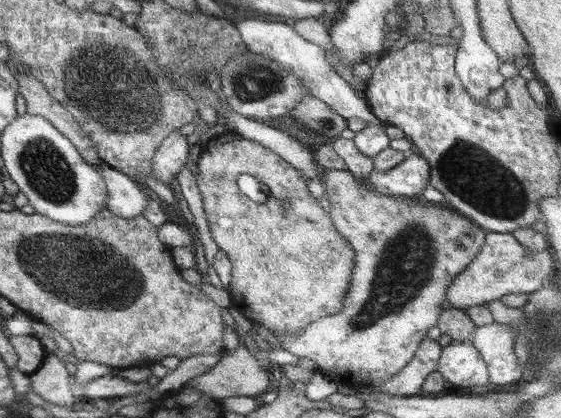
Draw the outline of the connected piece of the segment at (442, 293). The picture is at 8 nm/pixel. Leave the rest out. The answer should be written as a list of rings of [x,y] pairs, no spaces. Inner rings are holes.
[[[322,168],[322,181],[321,183],[327,189],[326,193],[331,200],[331,209],[328,213],[337,228],[339,235],[348,241],[348,244],[355,251],[355,267],[351,274],[351,281],[349,289],[344,299],[344,304],[341,311],[335,312],[333,315],[323,316],[323,319],[311,323],[307,329],[303,329],[301,335],[287,335],[277,336],[281,347],[297,357],[307,357],[311,361],[315,361],[317,371],[328,375],[331,379],[335,380],[338,384],[344,383],[349,385],[351,383],[361,386],[371,383],[373,386],[382,386],[385,380],[390,379],[390,376],[399,373],[410,361],[413,359],[419,344],[423,338],[428,338],[428,331],[430,328],[438,326],[439,314],[441,313],[441,306],[439,303],[446,301],[446,287],[451,283],[452,279],[455,279],[456,275],[459,275],[467,266],[475,260],[475,256],[481,252],[483,244],[486,240],[487,231],[479,227],[479,225],[472,223],[471,220],[465,218],[463,215],[455,212],[445,204],[431,204],[422,202],[419,199],[413,201],[403,201],[400,197],[391,197],[387,195],[379,196],[379,193],[375,193],[369,188],[363,186],[361,180],[357,179],[351,172],[347,170],[337,170]]]

